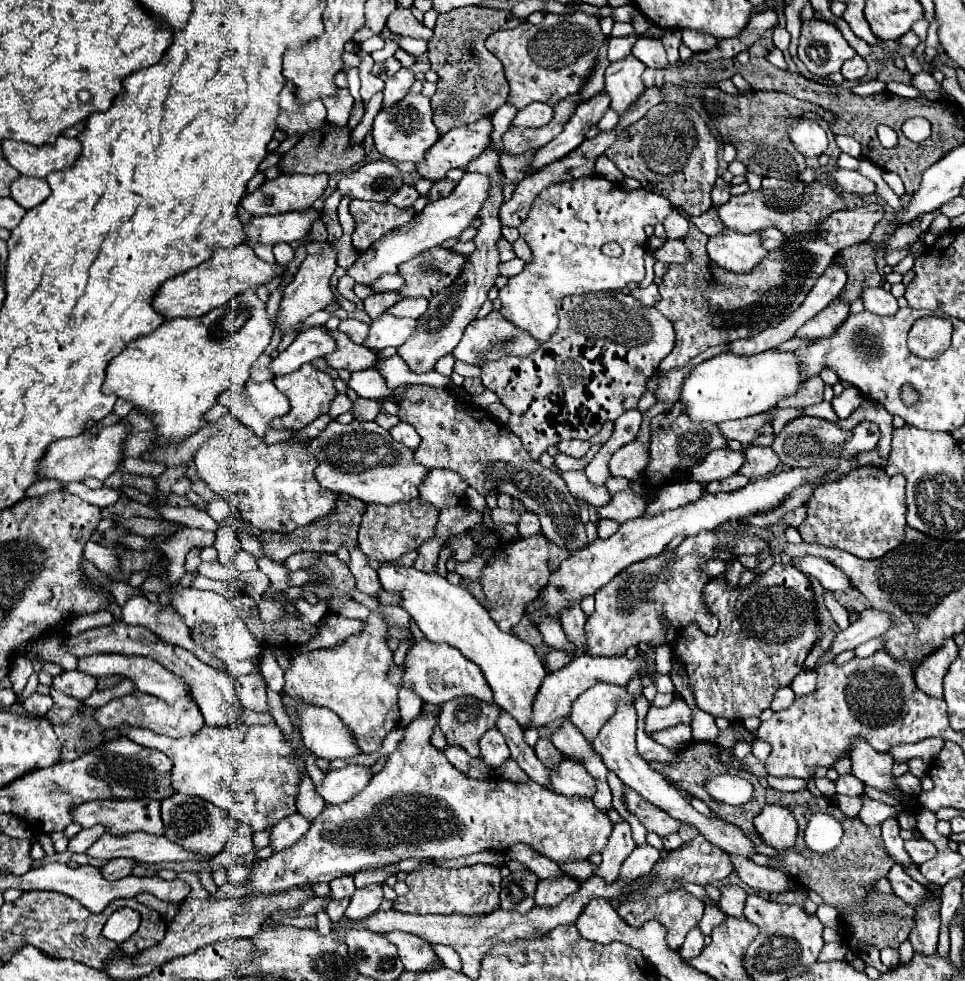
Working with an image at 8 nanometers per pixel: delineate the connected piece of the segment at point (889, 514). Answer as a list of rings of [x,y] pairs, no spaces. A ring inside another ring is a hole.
[[[858,468],[838,482],[822,484],[812,494],[808,518],[798,528],[804,542],[846,550],[864,560],[882,558],[904,540],[906,528],[906,478],[888,476],[882,468]]]

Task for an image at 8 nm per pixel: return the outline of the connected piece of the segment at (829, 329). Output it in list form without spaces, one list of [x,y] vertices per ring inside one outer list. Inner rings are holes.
[[[834,300],[830,306],[826,306],[820,314],[816,314],[812,320],[808,320],[800,330],[798,336],[808,338],[828,338],[836,332],[836,328],[848,318],[848,304],[842,300]]]

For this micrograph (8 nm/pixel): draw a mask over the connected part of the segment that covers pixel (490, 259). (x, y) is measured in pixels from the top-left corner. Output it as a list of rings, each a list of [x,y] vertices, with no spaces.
[[[490,146],[468,164],[468,172],[480,172],[492,178],[492,190],[490,190],[490,198],[484,202],[482,210],[480,210],[480,220],[482,226],[474,238],[476,250],[466,258],[464,264],[464,272],[454,280],[452,286],[448,286],[446,290],[442,290],[440,294],[436,294],[430,304],[428,310],[418,318],[418,326],[416,332],[412,334],[412,338],[408,338],[406,344],[402,344],[398,348],[398,354],[406,360],[406,364],[410,366],[410,370],[414,372],[428,372],[434,368],[434,364],[438,362],[438,358],[450,354],[456,344],[462,338],[464,328],[476,318],[478,310],[482,308],[482,304],[488,298],[488,290],[494,286],[494,280],[498,278],[498,250],[496,250],[496,242],[500,240],[500,218],[498,218],[498,210],[502,204],[502,188],[496,186],[496,178],[500,178],[500,168],[498,168],[498,152],[494,152]]]

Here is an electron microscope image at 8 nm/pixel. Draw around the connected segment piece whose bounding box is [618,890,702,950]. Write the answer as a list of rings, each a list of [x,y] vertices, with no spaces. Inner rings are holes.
[[[674,890],[674,892],[666,892],[664,896],[654,898],[654,900],[624,902],[624,904],[618,906],[618,914],[620,914],[620,918],[622,918],[626,924],[630,924],[630,926],[634,926],[634,928],[638,928],[642,922],[646,922],[646,920],[650,920],[650,918],[658,920],[660,924],[664,924],[664,926],[668,928],[668,946],[670,946],[672,950],[680,950],[680,946],[684,944],[686,934],[688,934],[688,932],[700,922],[700,918],[702,918],[702,902],[700,902],[694,894],[690,894],[690,892],[686,892],[686,890]]]

